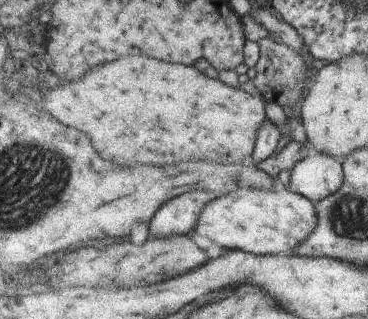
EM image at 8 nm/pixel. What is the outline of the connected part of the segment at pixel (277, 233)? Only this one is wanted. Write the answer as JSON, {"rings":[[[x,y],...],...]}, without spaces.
{"rings":[[[241,188],[215,199],[215,201],[211,200],[210,204],[203,209],[202,216],[199,217],[198,228],[191,236],[203,236],[228,249],[243,249],[243,251],[260,256],[276,256],[293,254],[295,248],[303,245],[303,241],[307,241],[307,237],[311,237],[311,233],[317,229],[317,225],[319,225],[318,207],[315,202],[304,195],[290,189],[275,192],[266,189]]]}

